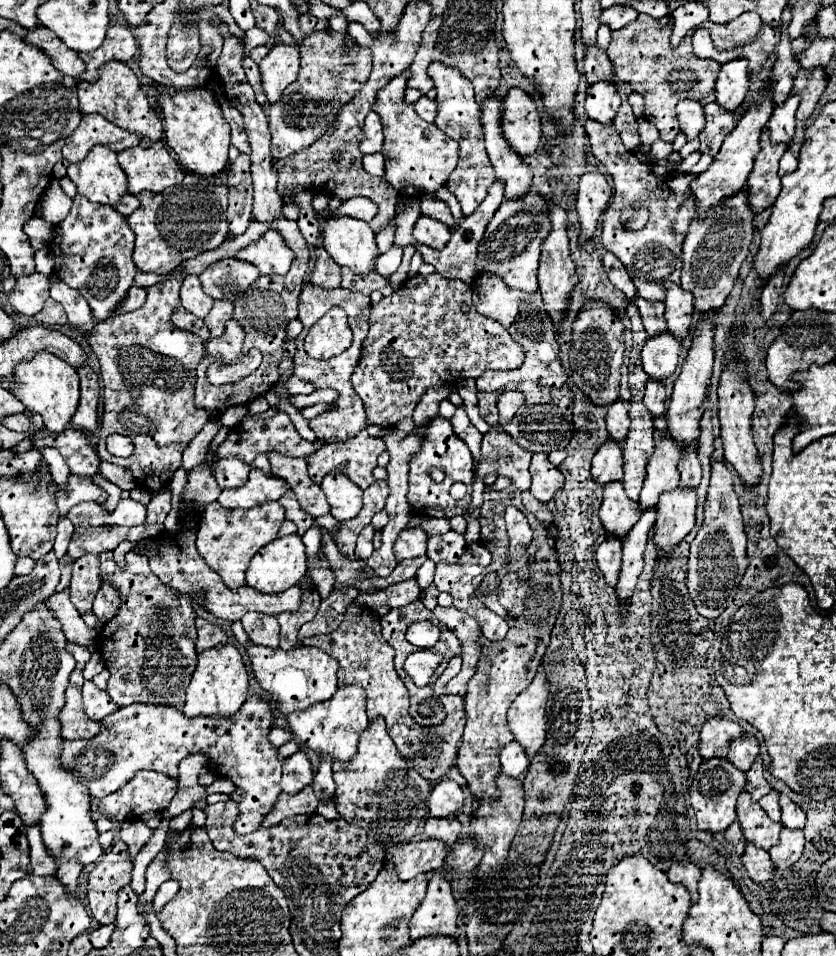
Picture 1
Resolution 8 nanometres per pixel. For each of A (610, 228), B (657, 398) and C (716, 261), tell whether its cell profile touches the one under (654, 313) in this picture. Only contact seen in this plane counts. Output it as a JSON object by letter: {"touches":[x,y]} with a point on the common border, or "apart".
{"A":{"touches":[647,299]},"B":"apart","C":"apart"}

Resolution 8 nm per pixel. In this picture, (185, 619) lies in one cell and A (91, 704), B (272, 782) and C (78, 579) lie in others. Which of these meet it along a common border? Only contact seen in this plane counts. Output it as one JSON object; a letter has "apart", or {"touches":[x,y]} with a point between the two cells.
{"A":{"touches":[111,698]},"B":{"touches":[152,703]},"C":{"touches":[98,569]}}

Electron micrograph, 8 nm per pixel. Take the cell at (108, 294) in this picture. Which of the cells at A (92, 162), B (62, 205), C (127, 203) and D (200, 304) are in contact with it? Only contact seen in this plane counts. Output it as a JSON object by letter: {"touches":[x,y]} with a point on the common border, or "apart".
{"A":{"touches":[94,202]},"B":{"touches":[67,213]},"C":{"touches":[119,212]},"D":"apart"}

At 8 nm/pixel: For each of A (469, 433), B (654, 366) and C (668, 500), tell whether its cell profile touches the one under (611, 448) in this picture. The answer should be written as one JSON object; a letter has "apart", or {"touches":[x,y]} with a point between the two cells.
{"A":"apart","B":"apart","C":"apart"}

